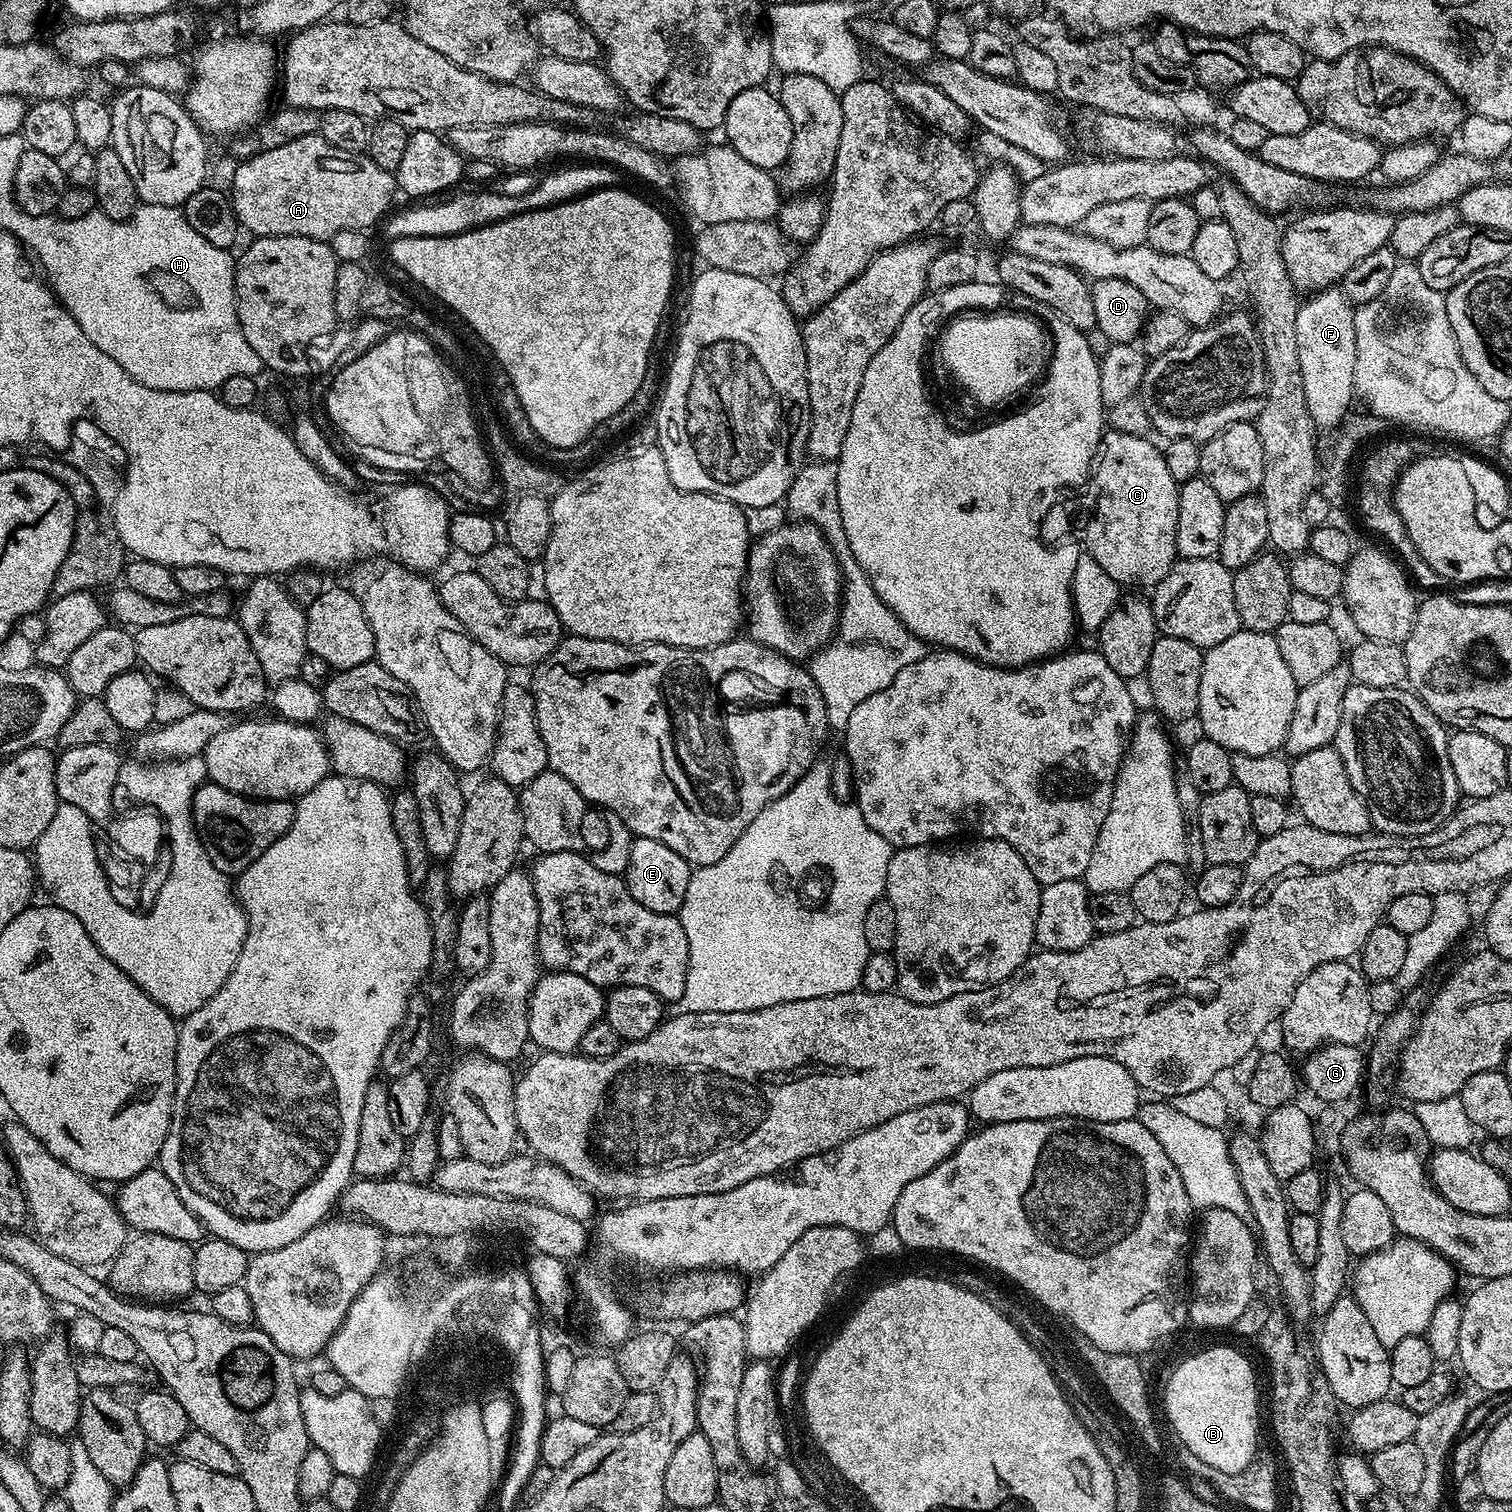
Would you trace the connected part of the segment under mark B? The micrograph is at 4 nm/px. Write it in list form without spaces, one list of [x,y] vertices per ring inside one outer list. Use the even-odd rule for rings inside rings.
[[[1208,1348],[1205,1352],[1192,1352],[1187,1364],[1180,1367],[1168,1390],[1168,1408],[1176,1424],[1179,1437],[1198,1454],[1206,1466],[1222,1470],[1222,1474],[1238,1474],[1257,1459],[1256,1435],[1260,1432],[1260,1400],[1256,1397],[1256,1372],[1240,1352],[1232,1348]]]

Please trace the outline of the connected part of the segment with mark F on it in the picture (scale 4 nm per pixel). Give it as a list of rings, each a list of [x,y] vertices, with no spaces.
[[[1336,286],[1309,295],[1305,300],[1308,301],[1305,304],[1303,301],[1296,310],[1294,334],[1298,342],[1298,366],[1302,370],[1302,390],[1306,390],[1306,406],[1310,410],[1310,418],[1317,429],[1336,427],[1339,429],[1353,407],[1351,406],[1352,396],[1357,395],[1354,366],[1358,358],[1358,350],[1354,334],[1354,318],[1356,317],[1354,305],[1346,298],[1343,290]]]

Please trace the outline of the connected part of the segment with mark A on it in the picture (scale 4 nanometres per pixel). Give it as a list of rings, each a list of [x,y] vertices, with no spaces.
[[[317,134],[307,136],[306,138],[294,138],[294,142],[290,142],[286,146],[278,146],[278,150],[266,150],[266,154],[258,154],[249,160],[239,161],[235,165],[236,173],[232,176],[232,188],[230,187],[230,199],[232,201],[232,209],[236,215],[236,223],[241,229],[249,228],[253,237],[258,236],[305,236],[306,238],[314,238],[325,242],[331,241],[334,234],[338,234],[342,230],[368,230],[371,224],[379,225],[385,219],[388,207],[392,204],[392,195],[397,195],[396,177],[393,173],[382,170],[382,166],[374,163],[367,154],[353,154],[351,151],[343,148],[337,148],[328,143],[323,136]]]

